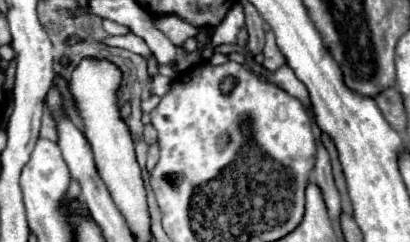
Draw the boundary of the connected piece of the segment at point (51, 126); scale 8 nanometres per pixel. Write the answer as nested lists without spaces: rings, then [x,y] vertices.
[[[46,105],[41,120],[41,129],[38,140],[40,140],[40,138],[42,138],[42,140],[50,140],[50,142],[56,142],[57,139],[56,124]]]

